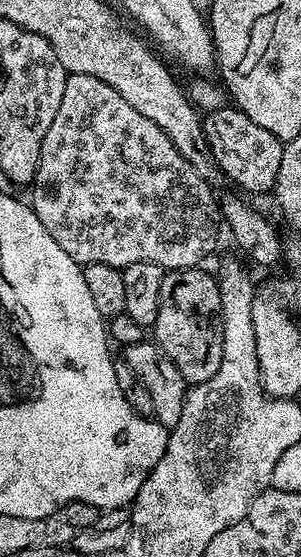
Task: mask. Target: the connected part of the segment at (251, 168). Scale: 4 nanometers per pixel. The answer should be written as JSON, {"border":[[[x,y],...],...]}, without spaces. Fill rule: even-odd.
{"border":[[[223,104],[218,110],[211,110],[202,118],[202,135],[205,147],[217,169],[222,170],[239,186],[239,191],[248,190],[252,194],[269,195],[274,189],[283,143],[268,128],[260,128],[245,112],[233,104]]]}

